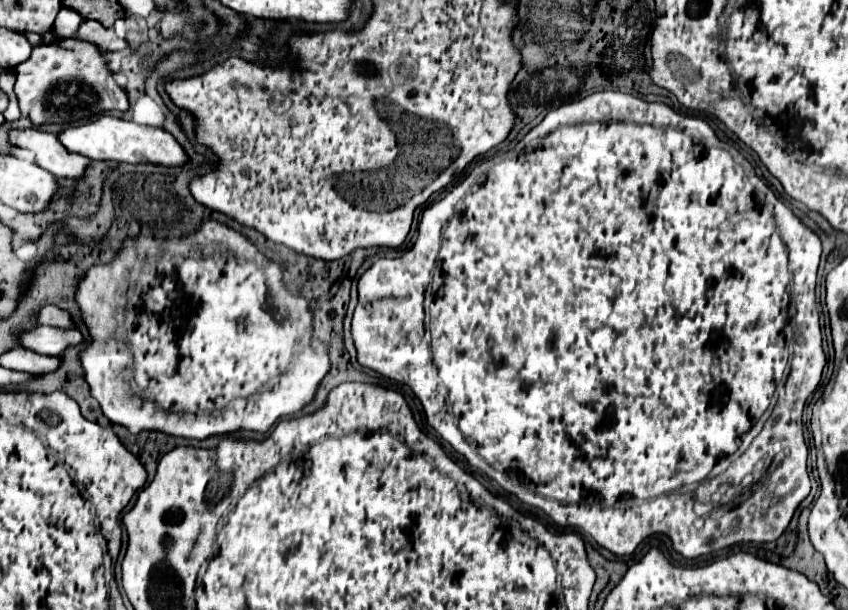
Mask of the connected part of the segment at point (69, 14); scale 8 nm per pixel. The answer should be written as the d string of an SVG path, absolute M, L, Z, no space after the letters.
M70 7L66 9L60 9L56 21L54 21L54 31L60 39L66 39L66 37L74 37L74 33L78 31L82 23L82 15Z

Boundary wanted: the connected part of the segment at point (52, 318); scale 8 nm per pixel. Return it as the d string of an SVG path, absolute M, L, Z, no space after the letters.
M46 305L40 309L40 317L38 317L40 325L52 325L52 327L62 327L62 329L72 329L74 319L66 309L60 309L56 305Z

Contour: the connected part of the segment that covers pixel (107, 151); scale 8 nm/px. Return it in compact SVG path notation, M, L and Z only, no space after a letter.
M104 115L80 127L68 127L58 135L58 139L62 141L64 147L68 147L68 151L80 153L94 161L118 161L118 163L132 163L132 165L152 163L162 167L182 167L190 161L182 145L166 129L140 125L134 121L110 117L110 115Z

